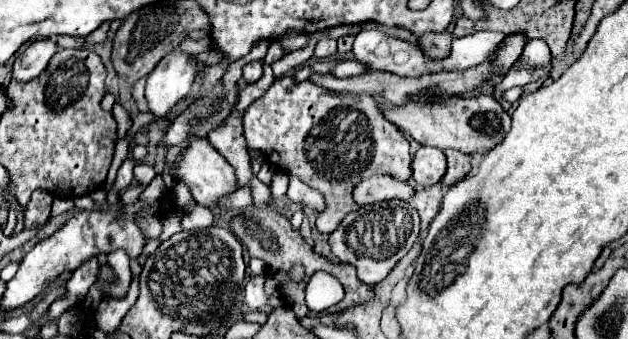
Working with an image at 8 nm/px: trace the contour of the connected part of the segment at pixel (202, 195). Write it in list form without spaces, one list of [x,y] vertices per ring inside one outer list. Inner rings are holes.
[[[193,137],[191,145],[183,151],[183,155],[177,161],[177,167],[173,169],[177,179],[185,181],[193,193],[193,199],[197,201],[197,205],[207,207],[207,209],[219,209],[219,199],[235,193],[237,187],[237,177],[233,173],[233,167],[225,161],[225,157],[221,157],[221,153],[217,153],[217,149],[199,137]]]

